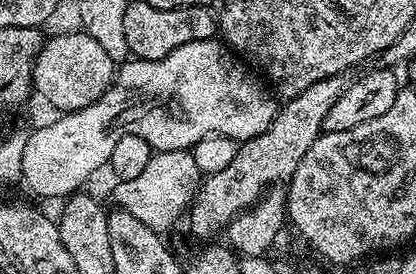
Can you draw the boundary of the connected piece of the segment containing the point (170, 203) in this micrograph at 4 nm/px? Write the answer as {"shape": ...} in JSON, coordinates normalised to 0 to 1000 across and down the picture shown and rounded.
{"shape":[[[459,544],[447,547],[389,547],[368,558],[365,580],[351,599],[332,642],[281,661],[281,741],[293,745],[296,763],[313,774],[313,788],[332,788],[341,818],[351,818],[363,839],[397,847],[445,777],[447,752],[433,741],[433,708],[452,693],[462,661],[469,668],[483,646],[476,599],[462,591]]]}

